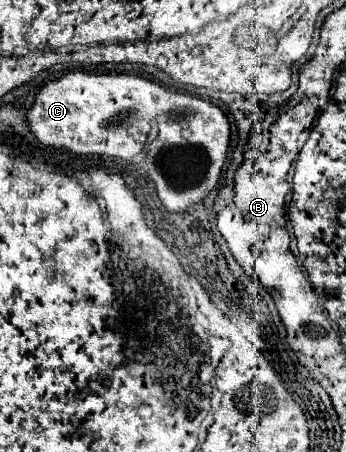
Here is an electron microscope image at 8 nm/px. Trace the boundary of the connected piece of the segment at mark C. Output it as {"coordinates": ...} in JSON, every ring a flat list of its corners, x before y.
{"coordinates":[[68,72,38,90,32,106,26,110,26,124,44,146,66,148,74,154,114,156,136,164,150,176,160,202,172,214,174,210,186,210,188,206,202,202,212,190,218,188,230,146,230,124,220,108,206,100,166,90,156,82,131,74]]}

